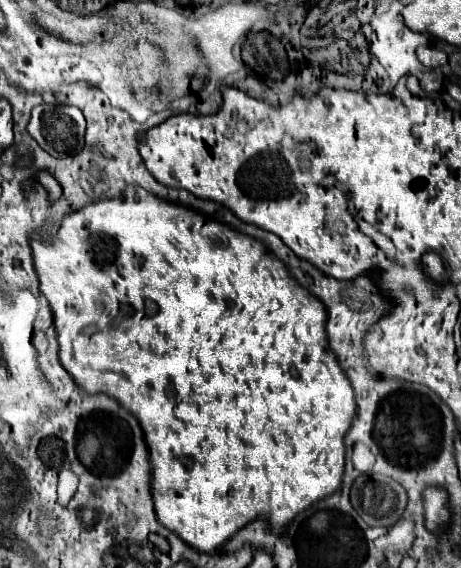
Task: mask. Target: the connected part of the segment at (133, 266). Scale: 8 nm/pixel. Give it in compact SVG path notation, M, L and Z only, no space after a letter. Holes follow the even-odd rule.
M130 185L122 197L88 203L66 215L58 233L48 241L42 235L32 233L30 245L40 279L40 291L52 307L62 367L86 393L104 393L120 401L120 405L138 419L144 431L152 469L150 485L154 511L162 525L200 551L216 551L250 521L264 515L274 517L276 527L286 527L300 511L340 487L346 451L344 435L356 415L354 391L328 345L326 307L318 301L318 297L310 295L294 277L290 277L290 271L282 265L282 261L272 257L262 241L238 233L226 223L208 219L204 213L182 205L170 205L168 201L162 201L162 197L154 197L154 193L146 193L146 189L134 189ZM182 459L190 459L190 465Z

